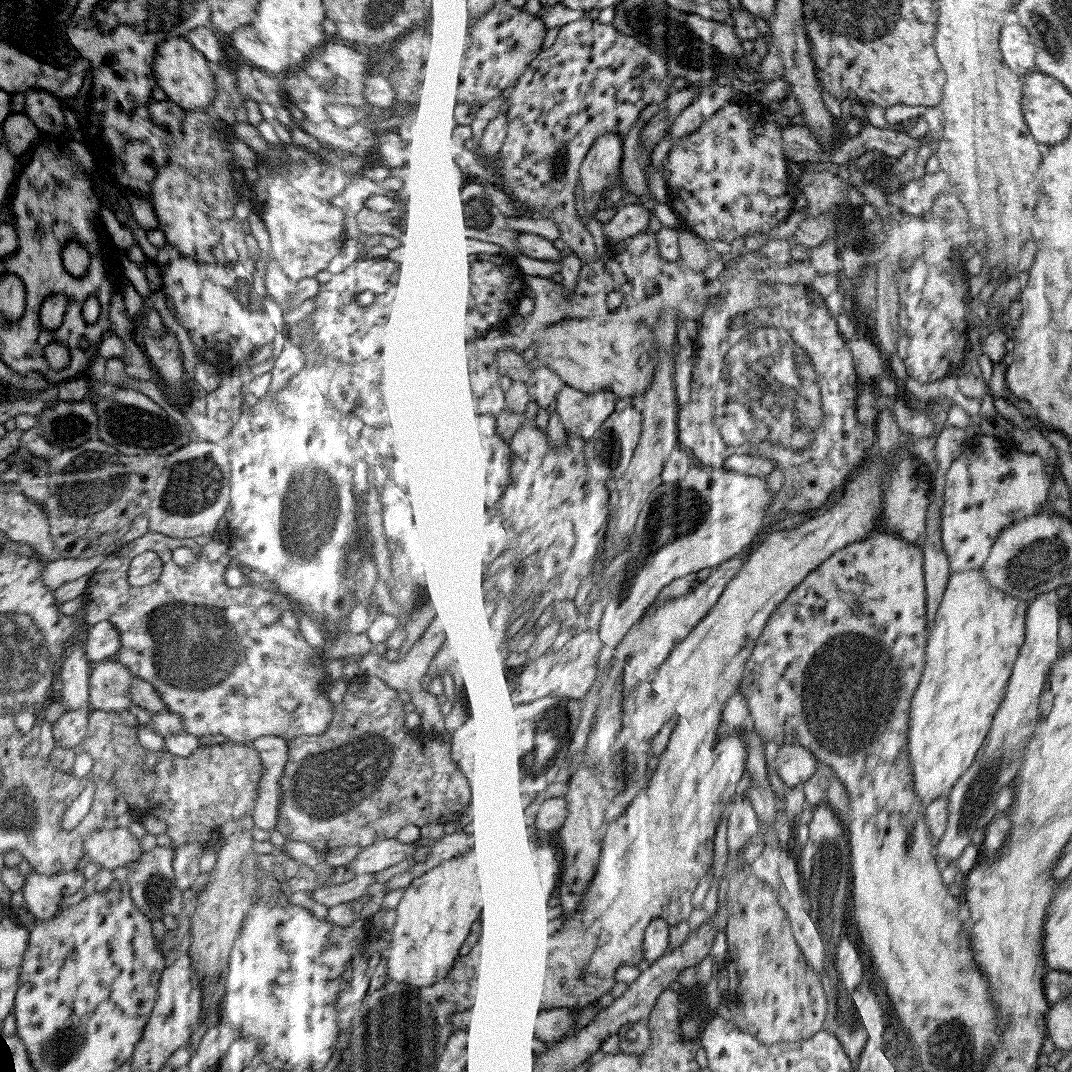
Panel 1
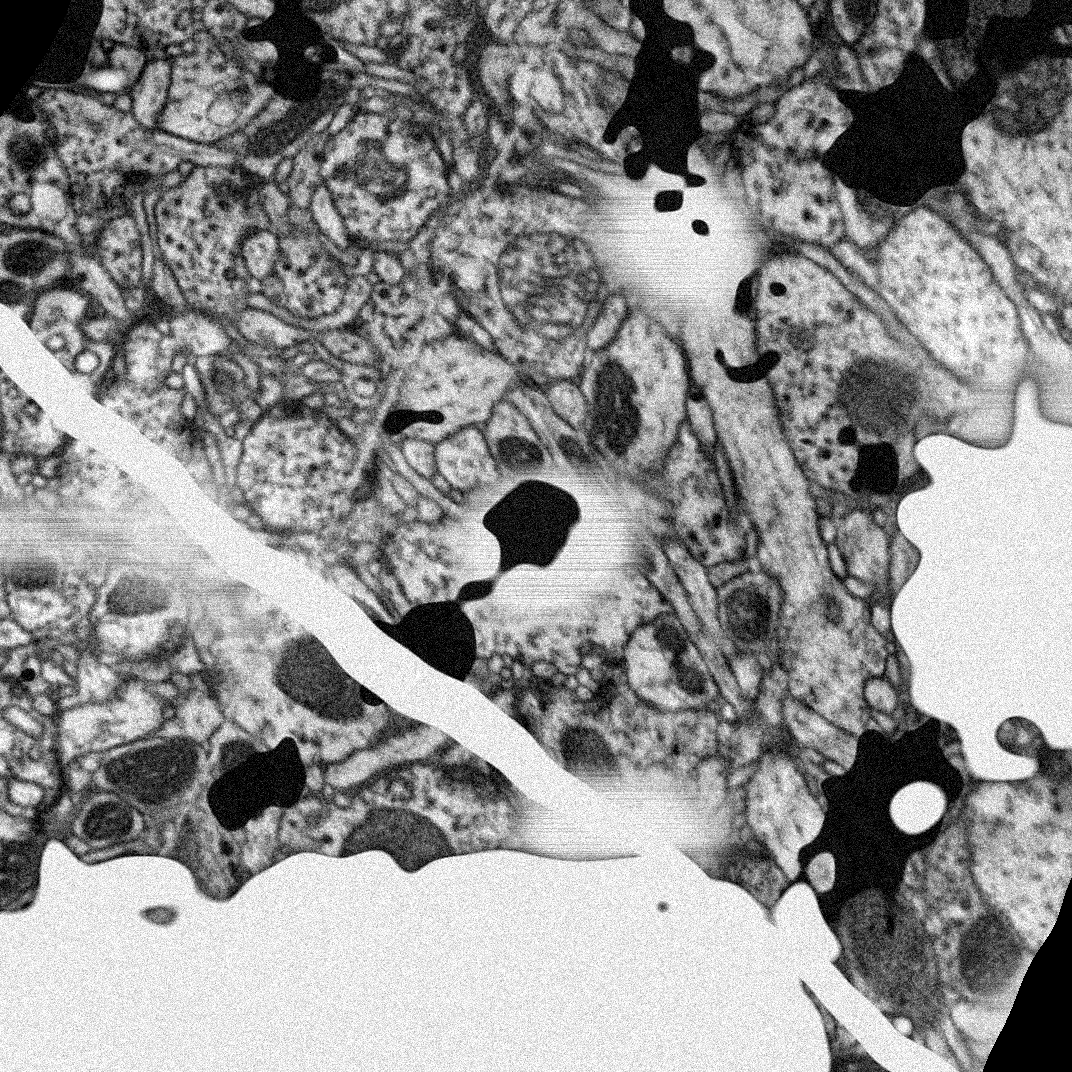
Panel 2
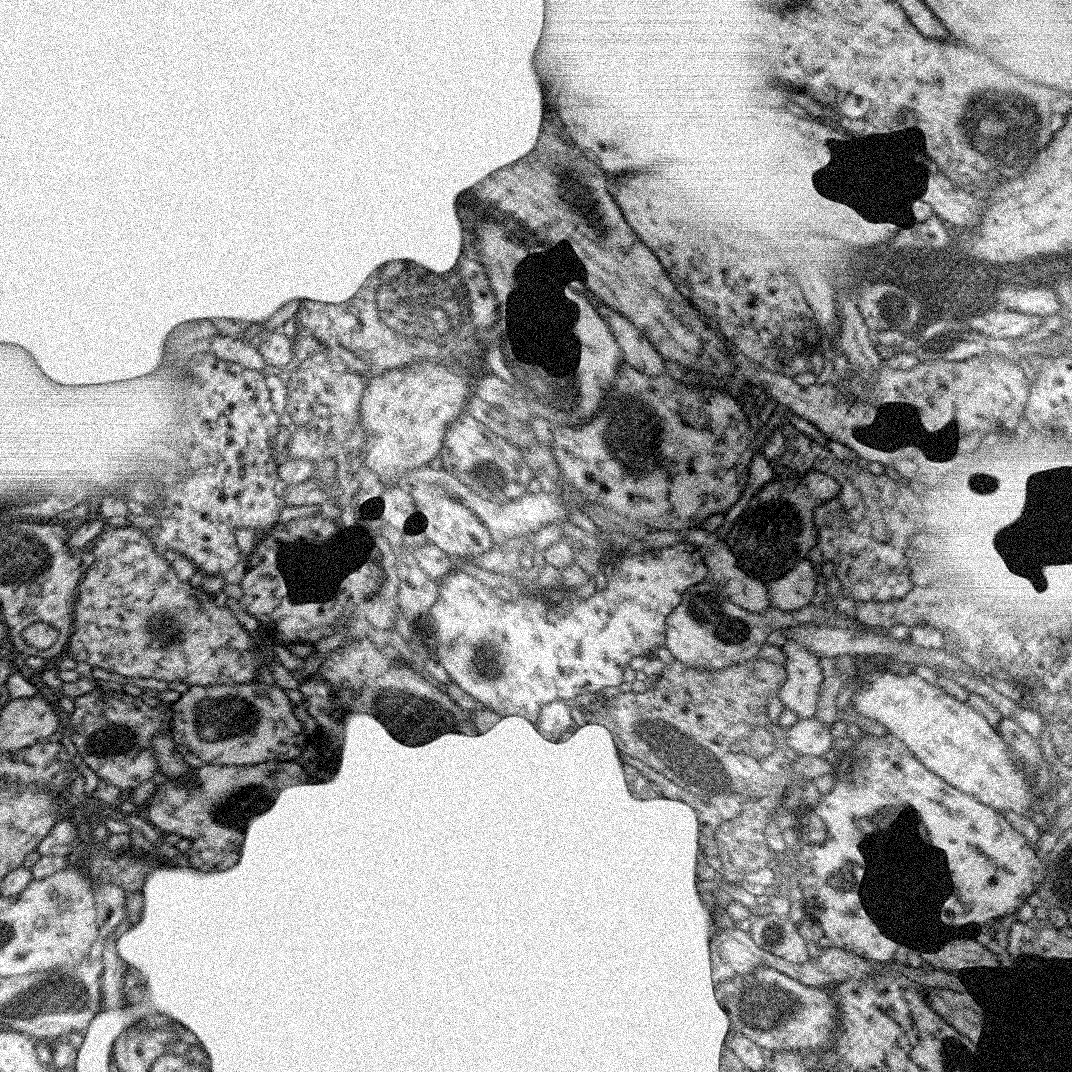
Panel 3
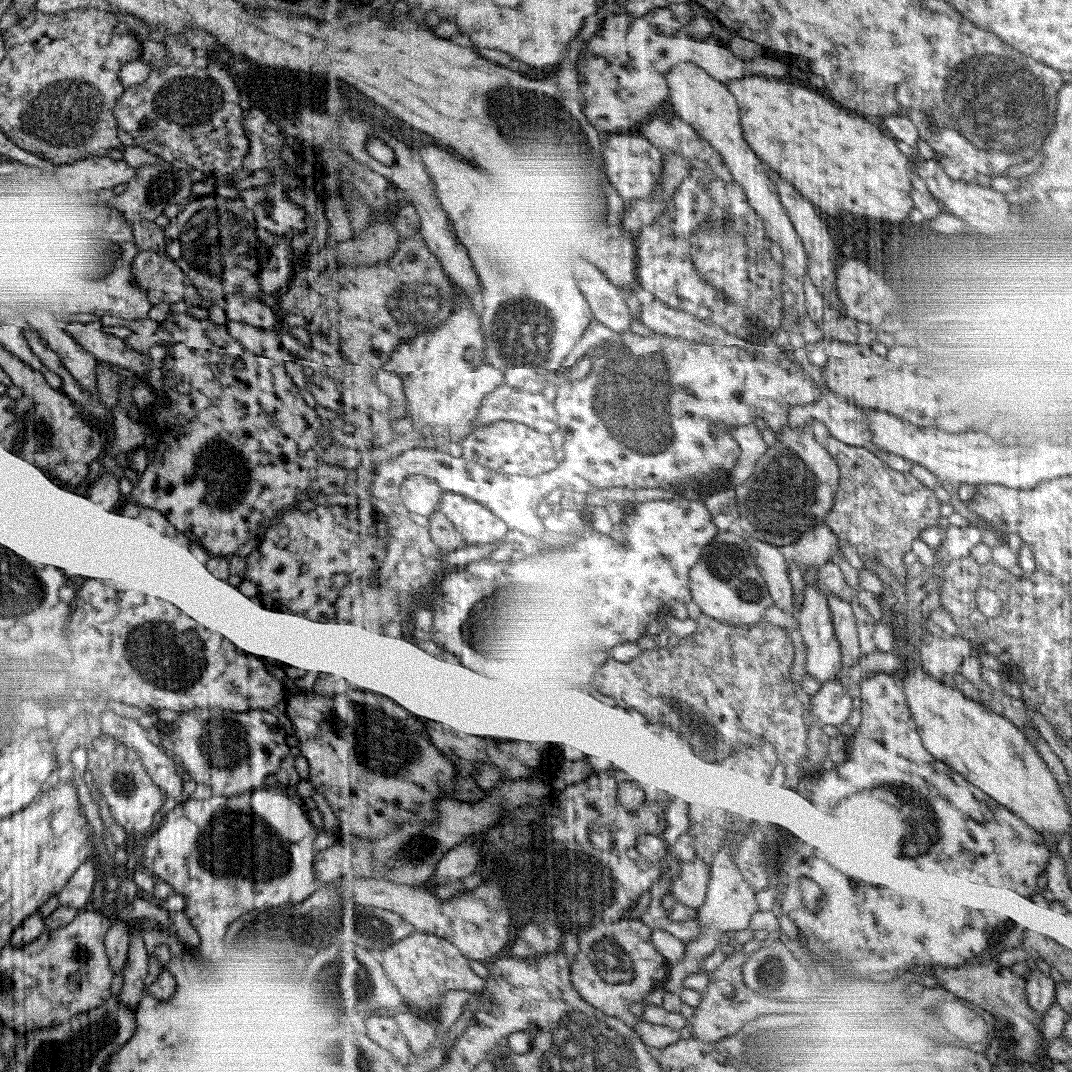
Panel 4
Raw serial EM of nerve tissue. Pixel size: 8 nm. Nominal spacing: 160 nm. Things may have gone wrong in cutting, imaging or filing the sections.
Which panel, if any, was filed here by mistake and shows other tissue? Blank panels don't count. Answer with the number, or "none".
none

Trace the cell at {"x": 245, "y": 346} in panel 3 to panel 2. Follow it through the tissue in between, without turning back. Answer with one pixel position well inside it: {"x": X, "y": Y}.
{"x": 322, "y": 210}

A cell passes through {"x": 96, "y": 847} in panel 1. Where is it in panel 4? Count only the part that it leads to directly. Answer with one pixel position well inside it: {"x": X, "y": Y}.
{"x": 774, "y": 972}

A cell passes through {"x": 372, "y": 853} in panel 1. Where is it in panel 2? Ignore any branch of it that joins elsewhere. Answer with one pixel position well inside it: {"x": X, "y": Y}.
{"x": 712, "y": 776}

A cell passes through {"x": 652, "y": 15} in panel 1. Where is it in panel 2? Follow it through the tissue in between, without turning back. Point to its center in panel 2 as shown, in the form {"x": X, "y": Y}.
{"x": 285, "y": 124}

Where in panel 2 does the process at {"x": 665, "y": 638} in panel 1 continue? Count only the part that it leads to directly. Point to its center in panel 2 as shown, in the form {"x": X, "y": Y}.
{"x": 701, "y": 417}

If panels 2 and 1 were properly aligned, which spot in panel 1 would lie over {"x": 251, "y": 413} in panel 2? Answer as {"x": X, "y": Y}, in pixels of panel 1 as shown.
{"x": 475, "y": 243}

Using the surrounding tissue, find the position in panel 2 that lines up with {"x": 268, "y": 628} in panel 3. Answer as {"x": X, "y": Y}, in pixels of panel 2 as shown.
{"x": 246, "y": 489}

